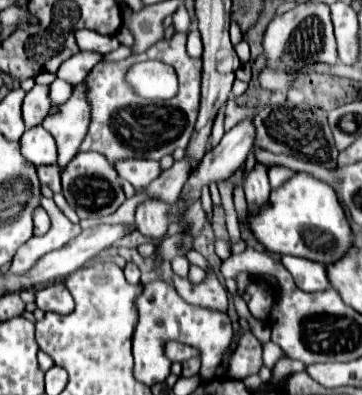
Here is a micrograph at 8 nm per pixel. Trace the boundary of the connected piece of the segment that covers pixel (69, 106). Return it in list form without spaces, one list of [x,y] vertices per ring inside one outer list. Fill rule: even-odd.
[[[76,84],[72,96],[56,106],[56,112],[46,116],[42,126],[58,144],[58,166],[64,168],[80,148],[90,126],[90,104],[86,102],[86,84]]]

